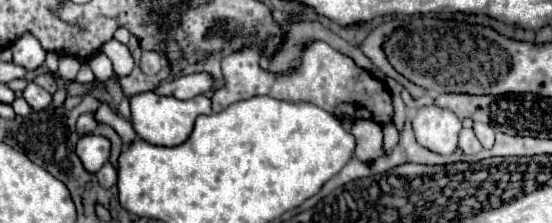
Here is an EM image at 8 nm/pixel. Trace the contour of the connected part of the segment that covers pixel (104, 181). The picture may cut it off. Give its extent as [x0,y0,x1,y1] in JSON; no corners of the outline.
[96,163,118,187]

